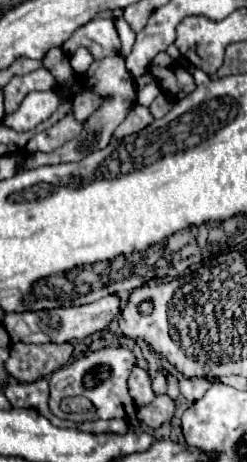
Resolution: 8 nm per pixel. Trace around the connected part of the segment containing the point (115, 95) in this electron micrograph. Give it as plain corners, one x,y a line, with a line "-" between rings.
114,55
114,57
106,57
106,59
100,59
100,61
94,61
88,69
88,73
84,75
84,81
86,81
86,87
90,87
94,93
100,93
104,97
110,97
110,101
102,103
100,109
96,113
92,113
86,123
84,123
84,131
68,141
66,145
62,145
60,149
54,149
50,153
42,153
42,151
36,151
36,153
28,153
28,155
22,155
20,161
18,161
18,171
22,169
34,169
34,167
42,167
42,165
58,165
58,163
68,163
68,161
80,161
84,157
88,157
90,153
98,151
98,149
104,149
110,139
112,139
112,131
126,119
126,115
130,113
130,109
136,105
136,87
134,87
134,79
132,75
126,71
126,65
124,65
124,59
120,55

